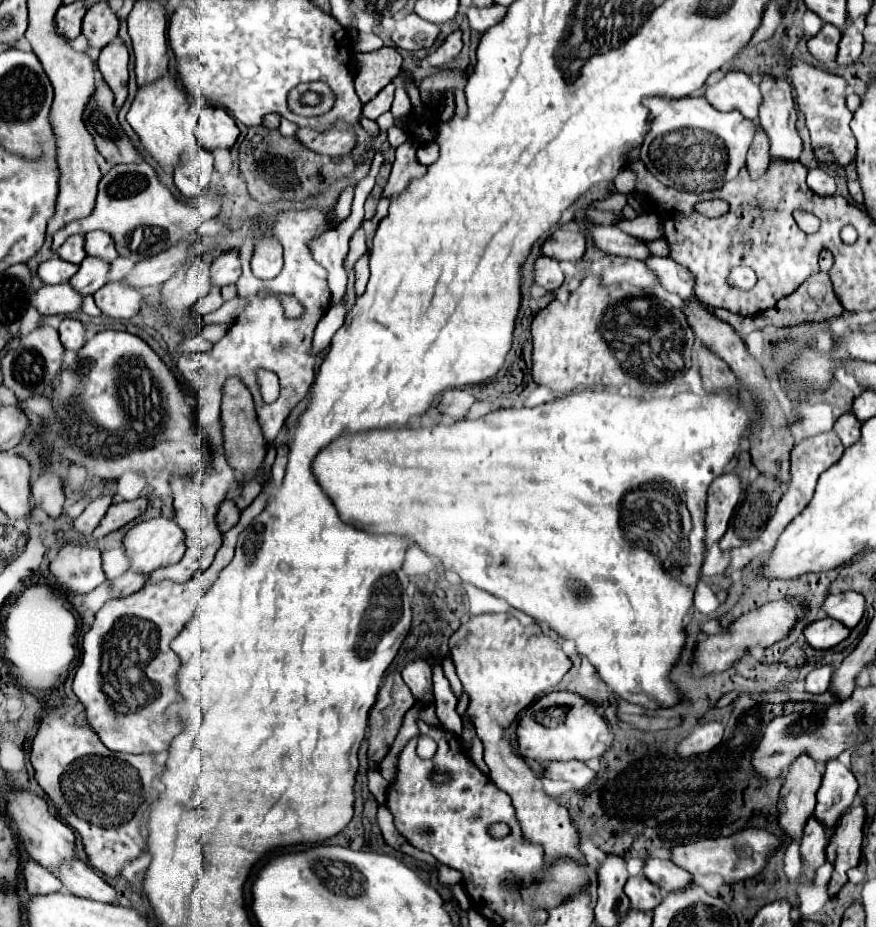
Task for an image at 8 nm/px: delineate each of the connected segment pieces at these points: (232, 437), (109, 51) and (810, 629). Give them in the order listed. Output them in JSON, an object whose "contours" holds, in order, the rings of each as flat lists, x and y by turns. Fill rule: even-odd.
{"contours":[[[229,377,223,385,221,421,223,421,223,435,225,435,225,445,223,447,225,447,225,453,227,453,227,461,239,473,241,481,249,481,261,469,261,463,263,463,263,457,265,457,265,441,261,437,261,427,257,423,251,393,235,377]],[[109,43,101,49,99,55,99,71,105,83,115,93,115,107,119,109,127,99,127,65,129,65,129,51,125,43]],[[829,617,813,621,803,629,803,635,813,649,831,649,843,639,847,639,849,633,851,631,843,623]]]}

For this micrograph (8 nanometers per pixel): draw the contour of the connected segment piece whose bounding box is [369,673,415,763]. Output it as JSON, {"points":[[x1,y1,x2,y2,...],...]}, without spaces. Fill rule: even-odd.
{"points":[[391,673,383,687,379,689,377,701,369,713,371,737,369,737,369,757,377,763,389,751,401,723,403,715,413,707,415,697,403,683,399,673]]}

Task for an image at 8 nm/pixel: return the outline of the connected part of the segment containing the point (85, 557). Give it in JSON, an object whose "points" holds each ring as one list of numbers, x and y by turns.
{"points":[[67,543,51,561,51,573,63,589,89,593,105,579,101,569,101,551,81,543]]}

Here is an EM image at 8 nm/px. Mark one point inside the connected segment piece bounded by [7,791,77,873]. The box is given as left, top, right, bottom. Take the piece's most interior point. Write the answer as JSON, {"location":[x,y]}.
{"location":[50,842]}

